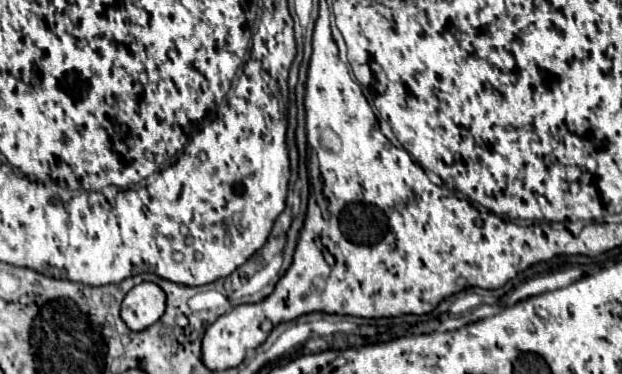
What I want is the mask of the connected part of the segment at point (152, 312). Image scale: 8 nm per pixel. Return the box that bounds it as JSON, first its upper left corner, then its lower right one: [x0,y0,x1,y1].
[121,283,165,331]

